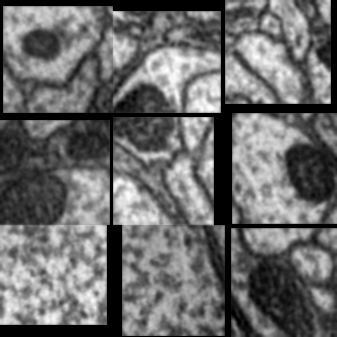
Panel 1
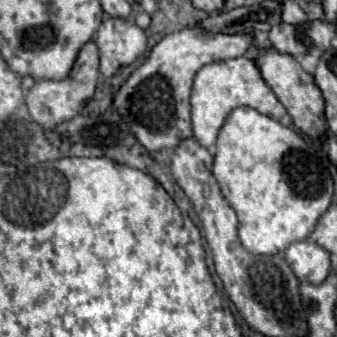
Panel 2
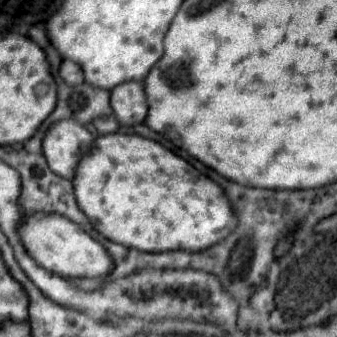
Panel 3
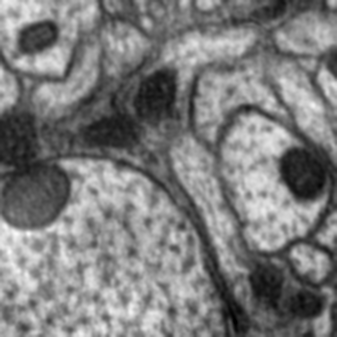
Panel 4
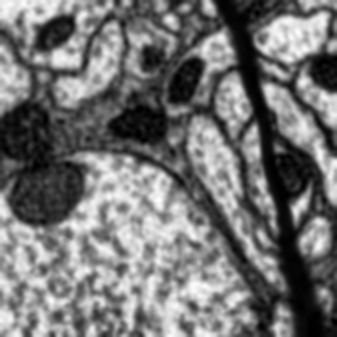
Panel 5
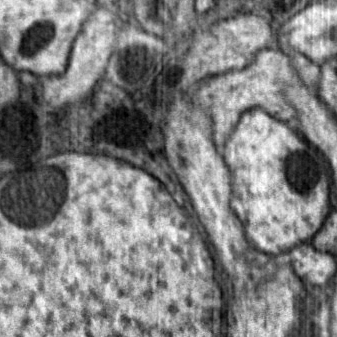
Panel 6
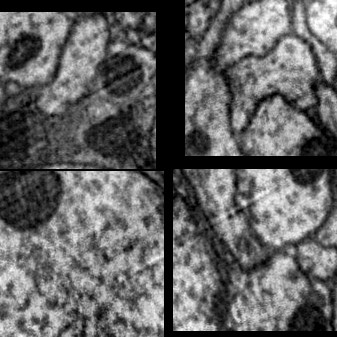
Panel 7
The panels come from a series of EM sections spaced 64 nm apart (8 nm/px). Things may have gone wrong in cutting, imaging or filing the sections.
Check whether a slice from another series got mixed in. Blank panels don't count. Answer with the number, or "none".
3

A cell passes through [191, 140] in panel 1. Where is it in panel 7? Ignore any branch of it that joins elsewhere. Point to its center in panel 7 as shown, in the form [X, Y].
[291, 69]

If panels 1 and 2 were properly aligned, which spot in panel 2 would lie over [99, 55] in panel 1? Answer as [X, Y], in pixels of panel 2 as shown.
[96, 50]

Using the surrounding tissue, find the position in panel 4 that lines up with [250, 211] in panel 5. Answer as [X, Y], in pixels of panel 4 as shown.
[230, 216]

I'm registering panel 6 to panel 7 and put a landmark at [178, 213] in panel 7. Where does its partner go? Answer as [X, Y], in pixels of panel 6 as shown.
[174, 220]

